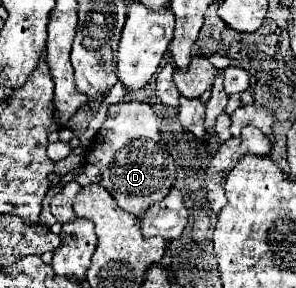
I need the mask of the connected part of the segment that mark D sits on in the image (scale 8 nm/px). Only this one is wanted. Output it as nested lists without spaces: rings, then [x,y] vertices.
[[[120,102],[108,108],[108,118],[86,152],[84,172],[76,176],[80,186],[100,184],[106,188],[122,210],[128,210],[138,218],[144,216],[152,204],[168,196],[174,188],[174,180],[176,166],[174,158],[168,154],[160,118],[146,102]]]

